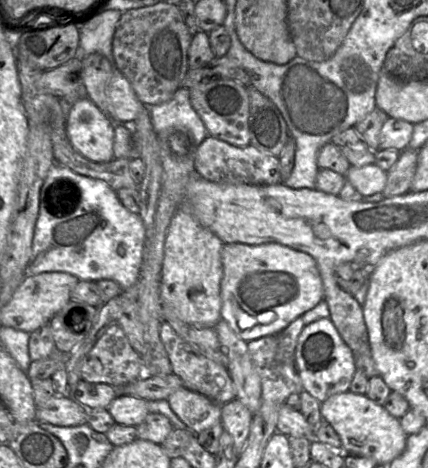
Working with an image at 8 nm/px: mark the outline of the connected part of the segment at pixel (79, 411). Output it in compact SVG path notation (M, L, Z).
M56 395L41 407L36 407L36 421L57 426L88 424L88 409L75 400Z

